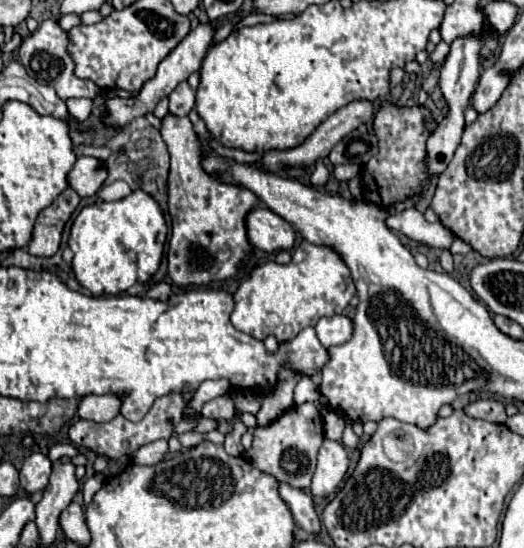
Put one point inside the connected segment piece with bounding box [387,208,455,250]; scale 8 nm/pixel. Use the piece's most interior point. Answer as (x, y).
(412, 224)

